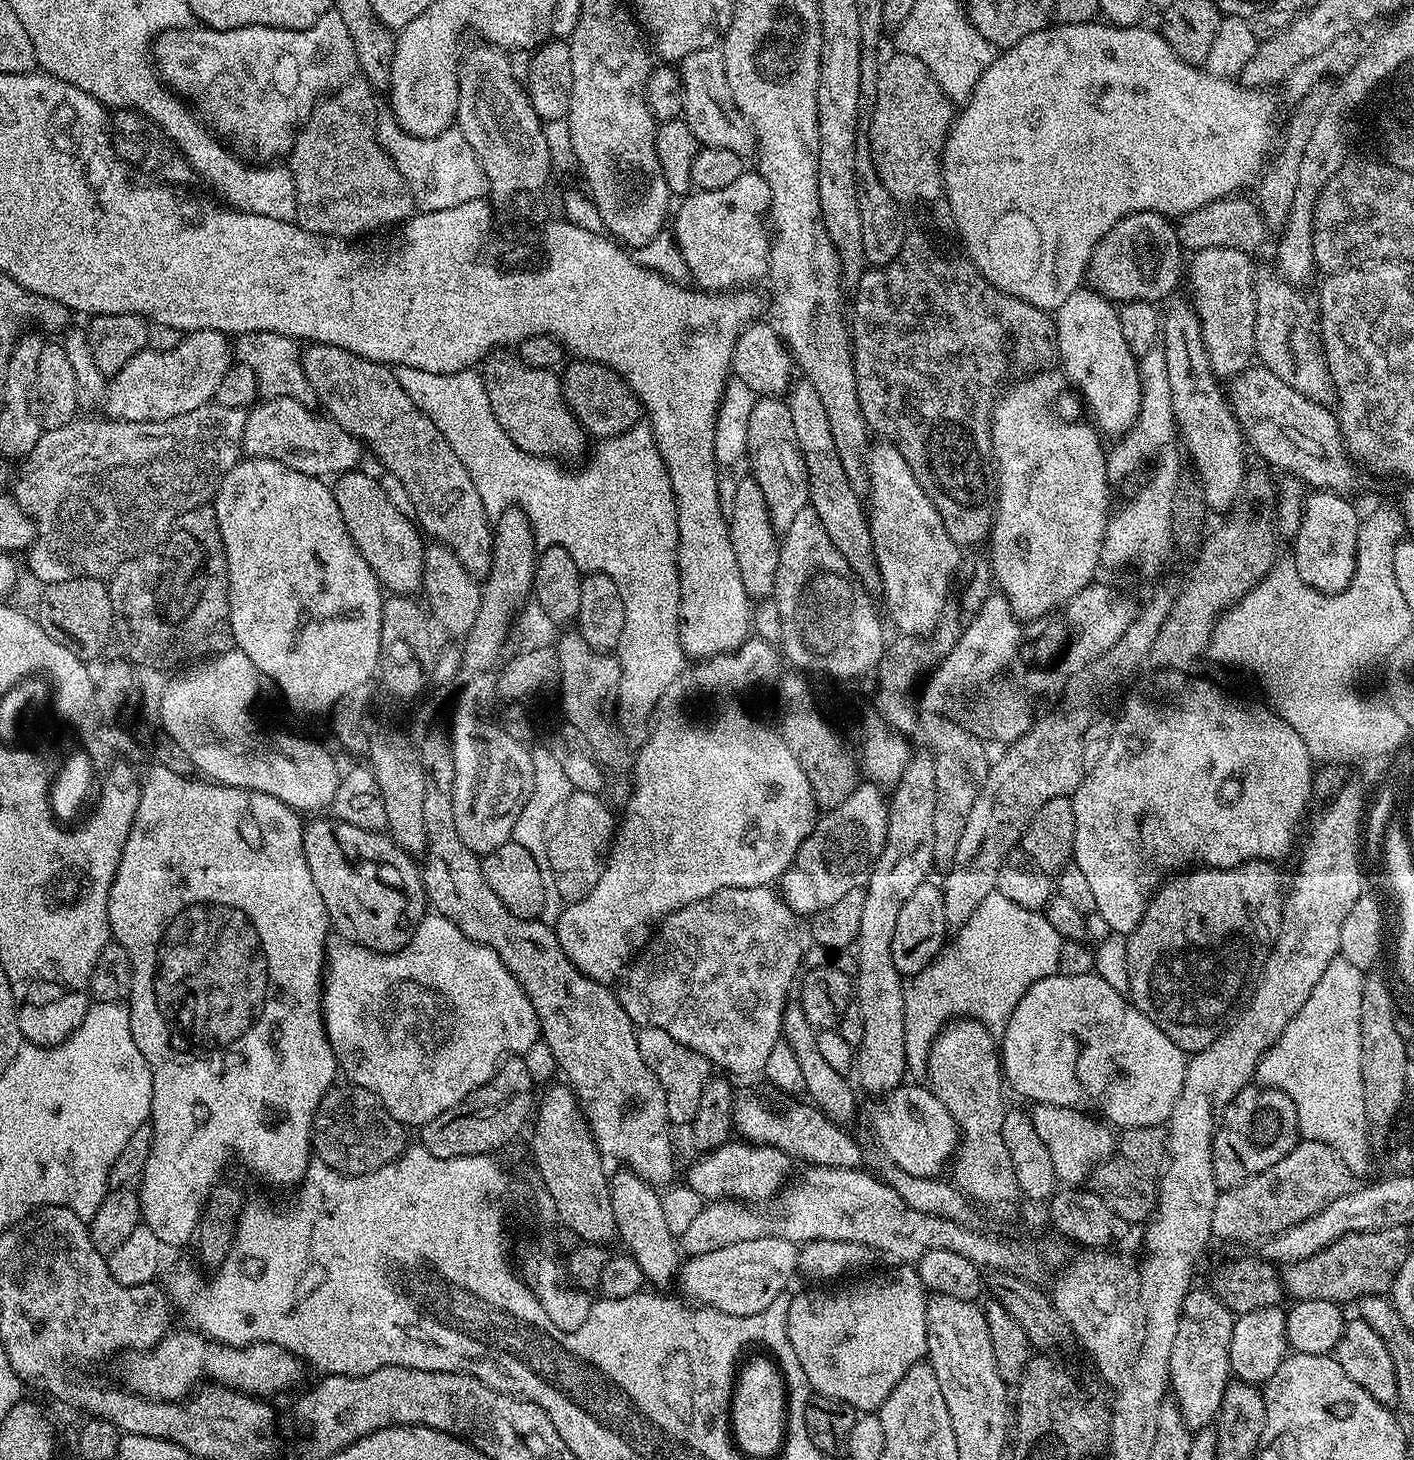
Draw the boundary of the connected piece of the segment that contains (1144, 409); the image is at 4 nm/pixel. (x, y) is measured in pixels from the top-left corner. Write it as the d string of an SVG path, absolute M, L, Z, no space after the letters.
M1155 346L1139 361L1141 391L1144 400L1140 404L1139 418L1107 453L1107 472L1109 479L1120 482L1134 473L1148 457L1154 455L1162 446L1175 437L1176 427L1173 418L1170 382L1167 379L1166 356L1163 347Z

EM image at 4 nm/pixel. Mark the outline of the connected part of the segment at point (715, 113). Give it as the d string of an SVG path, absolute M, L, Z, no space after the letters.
M709 46L702 50L694 50L694 54L679 61L678 71L680 89L684 91L682 119L688 123L698 143L705 148L734 150L739 156L747 157L753 151L754 137L747 123L730 111L723 47Z

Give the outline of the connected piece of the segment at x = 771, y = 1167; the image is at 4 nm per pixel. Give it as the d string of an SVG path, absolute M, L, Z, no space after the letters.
M739 1143L723 1144L696 1158L700 1160L694 1161L688 1168L688 1187L698 1190L698 1194L702 1194L708 1202L725 1198L741 1202L771 1201L781 1191L790 1158L780 1148L771 1148L765 1144Z

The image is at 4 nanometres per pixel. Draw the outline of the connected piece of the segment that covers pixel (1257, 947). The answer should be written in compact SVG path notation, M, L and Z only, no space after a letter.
M1248 860L1245 864L1239 864L1233 868L1205 868L1200 866L1195 870L1181 871L1156 889L1152 899L1148 901L1146 914L1135 921L1136 929L1127 933L1129 954L1127 995L1136 1008L1142 1014L1146 1014L1146 1018L1150 1018L1150 1022L1154 1022L1154 1026L1158 1026L1158 1030L1162 1030L1162 1034L1166 1034L1166 1038L1170 1038L1170 1042L1174 1042L1174 1046L1181 1048L1185 1054L1206 1050L1206 1046L1210 1046L1210 1042L1214 1042L1224 1033L1230 1017L1237 1011L1238 1005L1241 1003L1240 995L1244 991L1244 995L1249 991L1250 985L1259 977L1268 956L1272 952L1282 922L1282 910L1286 895L1285 889L1283 887L1280 889L1280 872L1276 868L1279 867L1270 860Z

